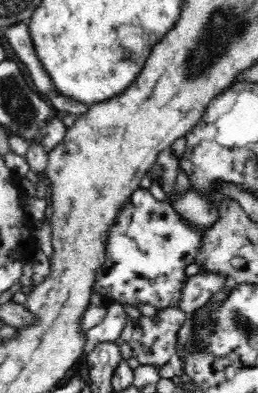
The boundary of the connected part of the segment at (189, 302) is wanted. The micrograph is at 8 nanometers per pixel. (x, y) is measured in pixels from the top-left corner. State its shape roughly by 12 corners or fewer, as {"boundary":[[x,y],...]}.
{"boundary":[[213,273],[186,280],[178,307],[191,315],[233,278]]}

